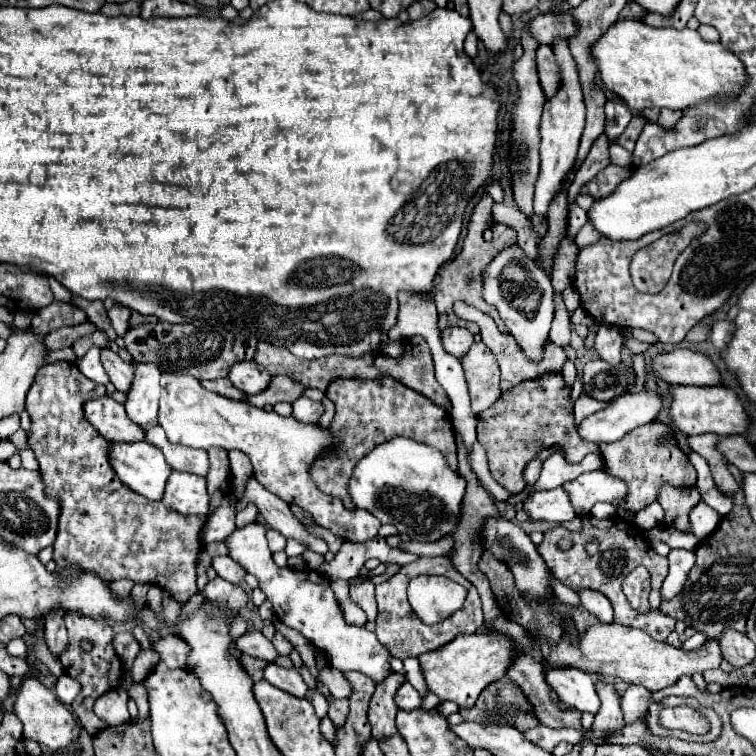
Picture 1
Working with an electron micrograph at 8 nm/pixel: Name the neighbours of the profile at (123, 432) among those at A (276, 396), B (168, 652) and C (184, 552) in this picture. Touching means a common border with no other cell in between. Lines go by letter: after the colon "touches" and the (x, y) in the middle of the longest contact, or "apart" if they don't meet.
A: apart
B: apart
C: touches (88, 421)

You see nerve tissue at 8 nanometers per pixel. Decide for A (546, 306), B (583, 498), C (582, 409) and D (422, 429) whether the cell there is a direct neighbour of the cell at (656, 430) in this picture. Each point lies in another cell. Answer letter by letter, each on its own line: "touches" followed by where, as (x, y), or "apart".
A: apart
B: touches (617, 478)
C: apart
D: apart

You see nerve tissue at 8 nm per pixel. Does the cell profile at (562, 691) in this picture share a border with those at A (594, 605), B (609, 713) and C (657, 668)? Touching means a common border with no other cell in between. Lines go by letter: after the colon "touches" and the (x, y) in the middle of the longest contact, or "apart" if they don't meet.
A: apart
B: touches (598, 696)
C: touches (568, 666)

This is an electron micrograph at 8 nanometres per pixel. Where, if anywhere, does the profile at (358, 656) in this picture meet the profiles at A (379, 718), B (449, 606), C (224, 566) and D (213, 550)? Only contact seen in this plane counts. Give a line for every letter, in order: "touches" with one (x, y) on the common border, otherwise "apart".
A: touches (386, 678)
B: apart
C: touches (237, 562)
D: touches (227, 546)

